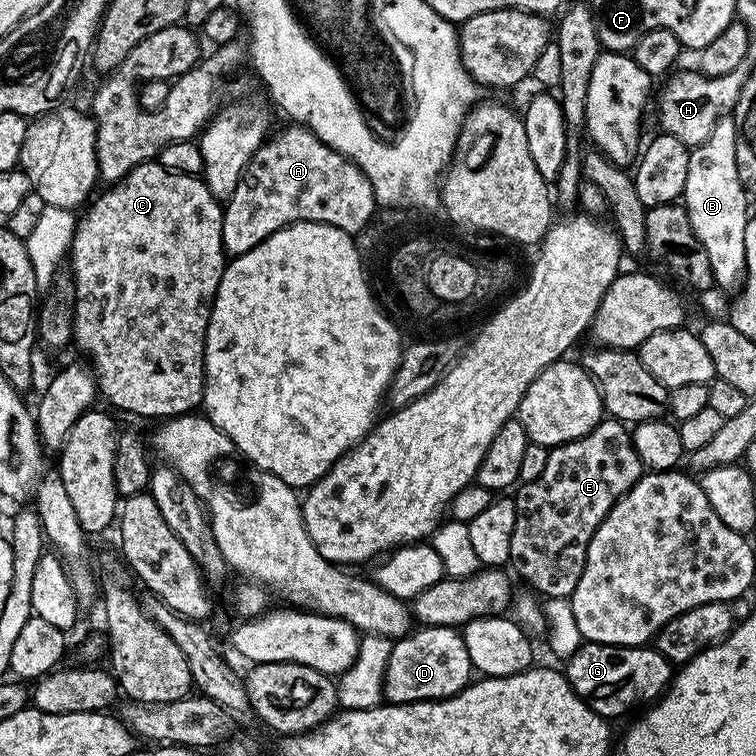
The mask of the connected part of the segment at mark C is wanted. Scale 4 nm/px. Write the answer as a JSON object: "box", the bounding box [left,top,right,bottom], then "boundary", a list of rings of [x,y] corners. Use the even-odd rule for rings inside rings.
{"box":[70,162,226,418],"boundary":[[[149,162],[134,166],[134,170],[130,170],[130,174],[126,174],[121,180],[115,181],[109,188],[112,188],[109,192],[102,193],[96,201],[93,199],[91,203],[87,205],[87,208],[89,207],[88,213],[86,213],[85,216],[81,215],[79,219],[77,219],[76,232],[72,235],[72,247],[70,249],[72,268],[70,267],[70,275],[72,277],[72,284],[76,287],[76,298],[72,305],[72,338],[75,347],[80,347],[81,350],[89,356],[87,359],[90,361],[91,367],[96,373],[99,395],[103,397],[103,399],[105,396],[114,407],[121,408],[122,411],[129,412],[132,416],[160,416],[156,418],[187,416],[195,413],[204,402],[204,339],[206,338],[206,330],[208,329],[208,319],[212,313],[212,303],[216,297],[216,291],[218,290],[220,279],[226,267],[226,253],[224,251],[224,243],[222,242],[222,218],[224,217],[224,210],[221,201],[216,199],[215,194],[208,189],[208,185],[204,183],[200,176],[187,176],[181,172],[171,172],[170,170],[166,170],[158,162]]]}

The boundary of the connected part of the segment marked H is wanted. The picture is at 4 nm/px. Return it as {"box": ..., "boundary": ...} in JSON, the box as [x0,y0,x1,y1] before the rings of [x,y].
{"box":[660,66,748,150],"boundary":[[[741,66],[730,70],[730,74],[711,78],[696,70],[679,72],[667,77],[668,85],[660,92],[660,124],[667,135],[678,138],[678,142],[691,150],[710,138],[710,130],[714,130],[721,116],[735,109],[736,99],[740,97],[740,91],[748,77],[748,68]]]}

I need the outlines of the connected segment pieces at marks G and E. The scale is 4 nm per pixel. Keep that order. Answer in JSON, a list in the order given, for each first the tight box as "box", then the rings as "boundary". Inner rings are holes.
[{"box":[566,643,674,718],"boundary":[[[581,643],[580,649],[566,661],[566,675],[576,696],[605,718],[620,716],[635,704],[651,705],[668,691],[674,665],[654,646],[614,646],[613,644]]]},{"box":[508,418,645,597],"boundary":[[[611,418],[601,420],[590,434],[551,449],[546,470],[534,482],[520,484],[520,493],[514,496],[516,517],[508,555],[511,571],[516,571],[541,597],[571,597],[582,578],[590,538],[594,538],[608,511],[645,472],[632,445],[631,431]]]}]

